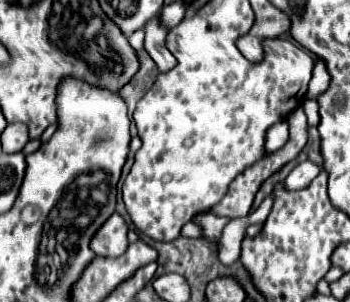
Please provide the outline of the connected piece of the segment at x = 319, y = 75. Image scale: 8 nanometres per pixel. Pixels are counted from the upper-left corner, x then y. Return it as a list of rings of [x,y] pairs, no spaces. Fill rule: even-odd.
[[[317,60],[315,62],[315,68],[313,68],[313,78],[309,82],[309,94],[305,98],[317,98],[321,92],[325,92],[329,88],[329,74],[325,70],[325,64],[323,60]]]

